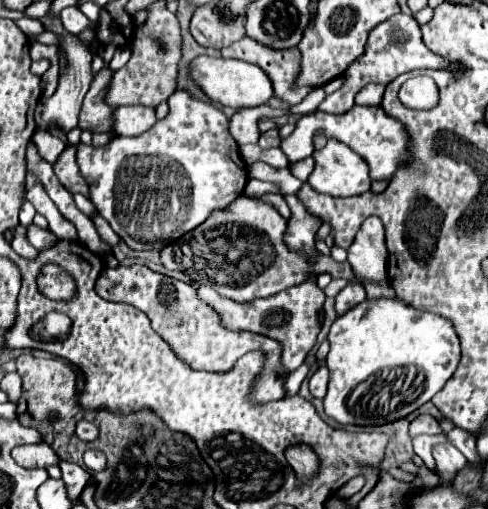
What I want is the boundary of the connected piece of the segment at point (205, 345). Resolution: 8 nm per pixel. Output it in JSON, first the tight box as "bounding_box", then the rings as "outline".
{"bounding_box":[95,265,289,401],"outline":[[[119,265],[113,269],[111,267],[103,269],[103,273],[99,275],[99,279],[95,283],[95,291],[105,301],[115,301],[115,303],[123,301],[123,303],[137,307],[139,311],[145,311],[145,315],[151,319],[155,333],[159,333],[173,347],[173,351],[183,361],[187,361],[193,369],[227,373],[227,369],[231,369],[231,365],[235,365],[235,361],[239,357],[243,357],[245,353],[249,353],[253,349],[265,351],[267,363],[265,363],[263,377],[261,377],[263,401],[275,401],[275,399],[285,397],[285,393],[287,393],[285,379],[289,373],[287,373],[287,369],[283,369],[283,363],[281,363],[283,347],[279,345],[279,341],[251,333],[251,331],[227,329],[221,323],[219,313],[215,313],[215,309],[211,309],[211,305],[207,305],[205,301],[199,299],[197,289],[193,285],[177,281],[163,273],[155,273],[147,265],[129,265],[129,267]]]}

